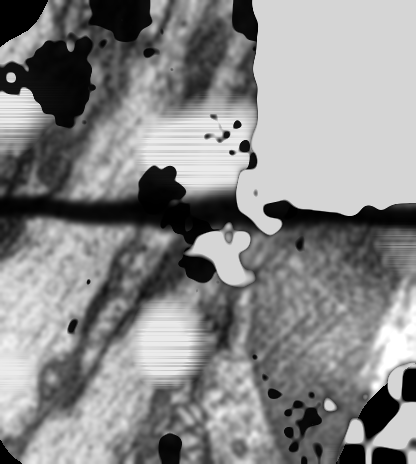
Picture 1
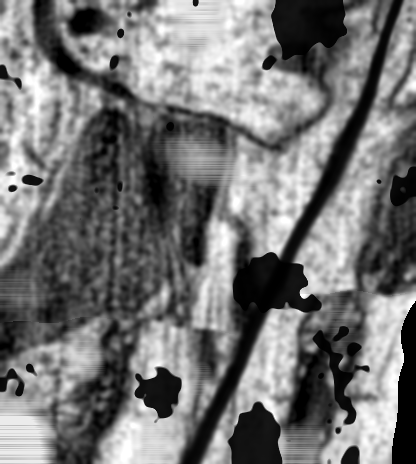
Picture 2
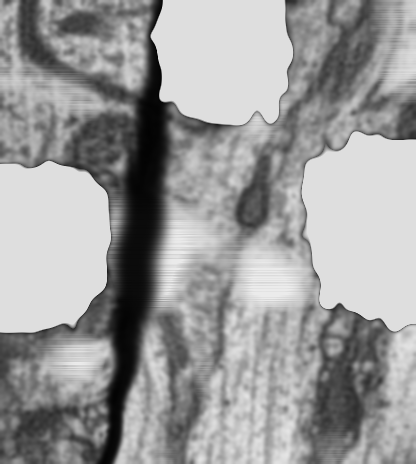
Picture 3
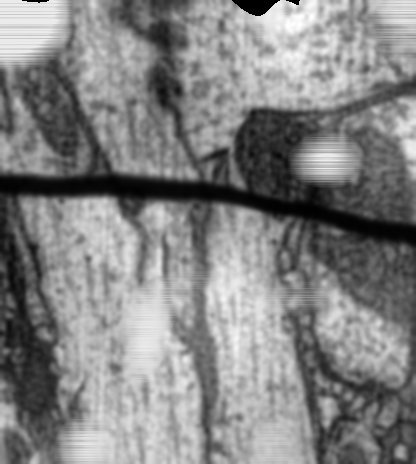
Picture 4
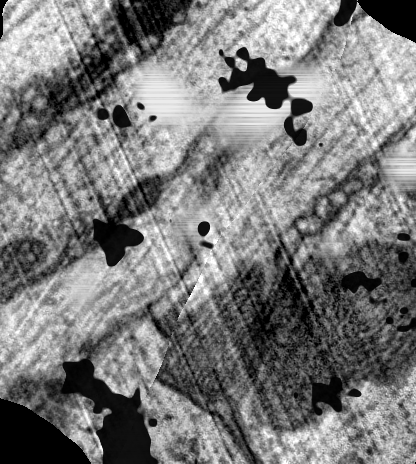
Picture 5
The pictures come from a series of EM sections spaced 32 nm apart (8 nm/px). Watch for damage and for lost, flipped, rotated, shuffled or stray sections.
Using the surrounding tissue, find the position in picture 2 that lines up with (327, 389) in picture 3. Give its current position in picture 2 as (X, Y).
(305, 385)

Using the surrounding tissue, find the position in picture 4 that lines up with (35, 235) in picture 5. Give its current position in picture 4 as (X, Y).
(59, 158)

